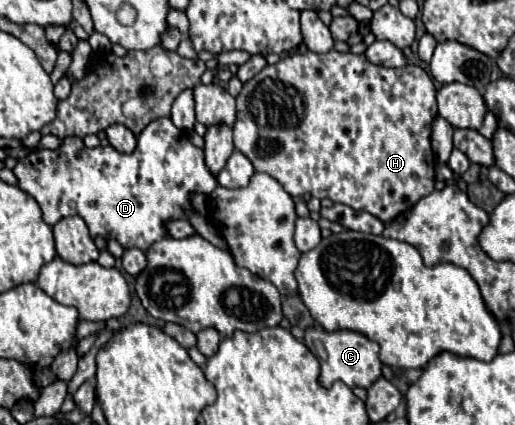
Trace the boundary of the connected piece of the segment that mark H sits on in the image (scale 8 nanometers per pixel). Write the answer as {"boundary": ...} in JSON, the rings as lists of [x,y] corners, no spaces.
{"boundary":[[[330,50],[328,54],[294,52],[286,58],[282,58],[278,64],[266,66],[262,72],[258,72],[252,80],[248,80],[244,84],[242,92],[236,98],[238,114],[236,114],[236,124],[234,124],[234,146],[244,156],[248,156],[248,160],[254,164],[256,172],[266,172],[266,174],[274,176],[292,198],[304,196],[304,194],[310,194],[318,200],[330,198],[332,202],[346,204],[354,210],[366,210],[386,224],[386,222],[392,222],[392,218],[396,218],[400,212],[406,212],[408,208],[412,208],[422,196],[428,196],[434,192],[434,162],[436,162],[436,158],[434,158],[434,152],[430,146],[432,120],[436,118],[434,94],[436,94],[434,84],[432,84],[430,76],[420,66],[406,64],[404,68],[384,68],[384,66],[370,64],[366,60],[366,56],[362,56],[362,54],[360,56],[350,54],[350,52],[342,54],[336,50]]]}

